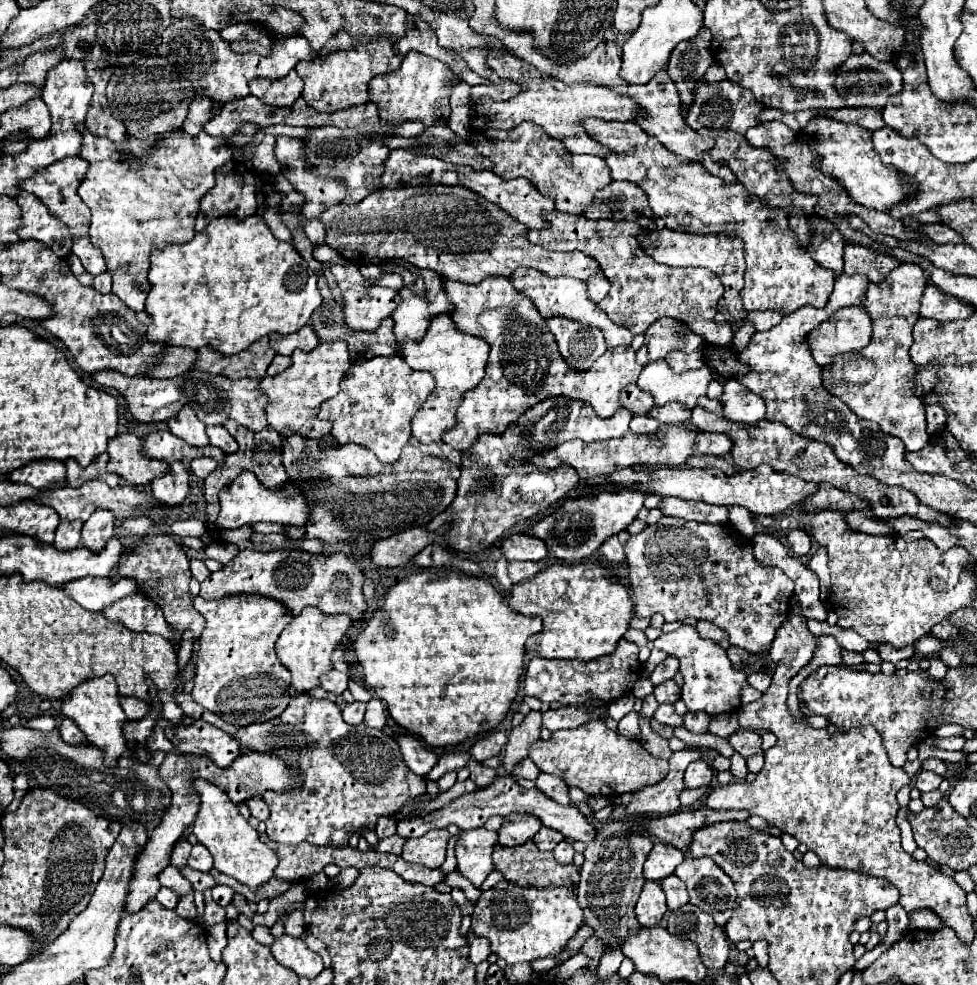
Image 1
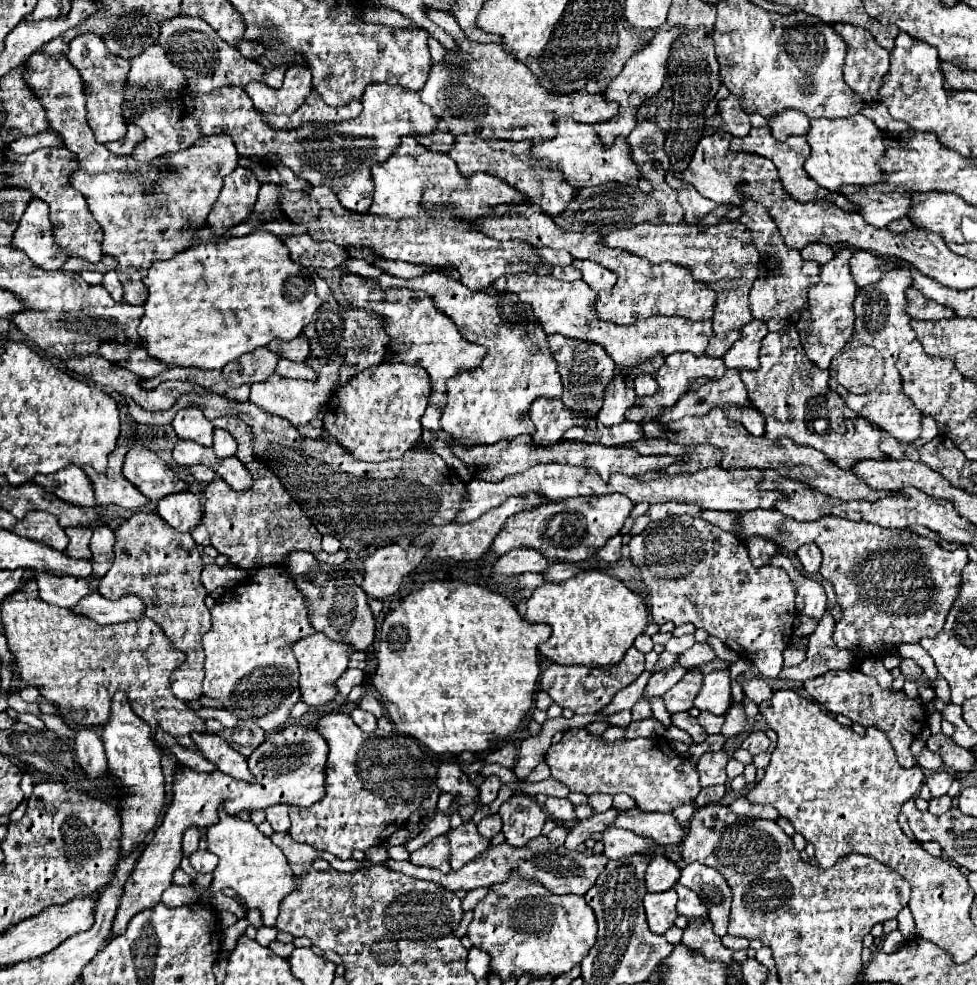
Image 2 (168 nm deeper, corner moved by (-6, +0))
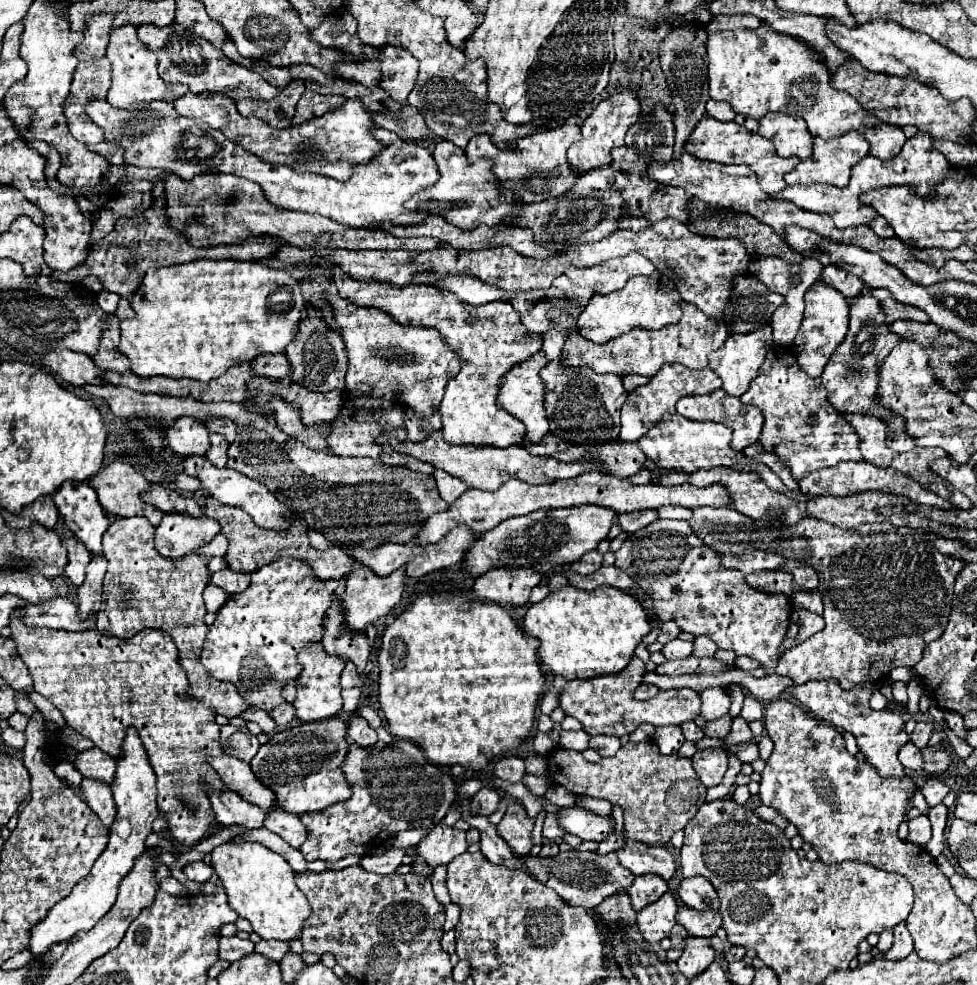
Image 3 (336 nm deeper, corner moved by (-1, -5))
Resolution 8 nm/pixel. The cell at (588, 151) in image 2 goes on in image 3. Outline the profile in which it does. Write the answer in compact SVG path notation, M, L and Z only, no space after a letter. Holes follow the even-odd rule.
M560 126L556 130L546 130L538 132L526 138L520 138L514 142L510 148L498 148L490 134L478 134L474 136L468 146L464 148L468 162L486 158L492 162L492 174L496 182L504 186L504 190L510 190L514 194L514 200L520 198L522 204L534 204L538 200L548 200L556 198L564 192L568 192L576 184L576 174L570 172L570 164L566 160L566 150L578 142L580 136L580 126Z

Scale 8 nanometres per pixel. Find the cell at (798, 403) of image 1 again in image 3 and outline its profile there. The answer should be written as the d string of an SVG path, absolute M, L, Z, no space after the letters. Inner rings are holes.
M772 348L766 362L760 368L758 378L750 382L750 388L740 396L742 404L756 406L764 412L764 430L760 444L770 450L782 462L788 464L794 478L802 478L814 470L836 466L838 462L862 460L860 440L854 428L844 420L840 412L828 402L826 388L820 380L810 378L796 362L790 348Z

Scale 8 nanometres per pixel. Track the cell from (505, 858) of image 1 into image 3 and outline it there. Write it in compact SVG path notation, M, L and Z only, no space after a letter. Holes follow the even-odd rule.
M568 850L568 852L560 852L554 858L524 856L522 860L526 862L526 866L534 874L534 878L538 882L542 882L544 886L552 888L566 904L582 906L586 910L594 910L602 900L626 890L634 882L634 874L630 874L630 870L626 870L618 862L616 852L600 856L598 852Z

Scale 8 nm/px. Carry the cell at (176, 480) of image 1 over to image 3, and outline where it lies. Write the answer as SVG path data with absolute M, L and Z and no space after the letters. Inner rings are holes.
M164 514L156 528L156 550L164 558L184 558L186 554L196 554L218 532L218 522L206 516L192 518L186 514Z

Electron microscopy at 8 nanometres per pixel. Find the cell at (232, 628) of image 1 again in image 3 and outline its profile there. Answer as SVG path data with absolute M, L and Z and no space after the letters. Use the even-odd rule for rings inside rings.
M280 558L252 574L250 586L240 592L232 594L226 604L216 612L214 624L208 628L208 636L202 650L202 664L208 670L208 674L216 680L226 680L238 686L240 694L254 706L262 710L272 710L278 704L284 704L282 700L282 686L288 680L298 678L300 674L300 662L298 652L314 642L320 642L324 636L324 616L332 604L332 598L338 590L336 580L320 580L310 564L298 560L298 558Z

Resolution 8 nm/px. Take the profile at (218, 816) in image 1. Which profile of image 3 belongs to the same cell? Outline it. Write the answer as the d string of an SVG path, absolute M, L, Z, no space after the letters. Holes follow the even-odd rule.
M226 842L214 848L212 864L214 872L220 876L220 884L226 888L230 908L240 918L246 918L260 938L282 942L300 938L304 920L312 910L306 896L294 884L296 872L280 854L258 842Z

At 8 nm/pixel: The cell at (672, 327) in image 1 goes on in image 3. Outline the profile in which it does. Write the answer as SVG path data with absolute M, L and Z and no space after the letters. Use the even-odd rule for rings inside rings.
M336 266L332 268L332 282L338 286L338 294L350 302L354 302L356 306L364 306L364 308L378 308L386 314L390 314L394 318L394 322L404 324L404 326L414 326L414 328L436 328L442 336L442 340L446 342L446 346L458 354L460 362L460 372L456 378L452 378L446 386L446 394L442 398L440 404L440 414L442 414L442 432L446 442L450 444L474 444L474 446L512 446L512 444L522 444L524 434L526 434L526 426L522 422L518 422L516 418L512 418L506 410L496 406L496 394L498 394L498 386L500 386L500 378L518 362L530 358L532 354L536 354L542 346L542 338L538 334L530 334L520 318L518 312L512 308L510 302L490 302L484 306L470 306L462 300L458 300L454 294L446 292L446 290L438 290L434 286L426 286L426 284L412 284L406 288L396 288L384 282L358 282L350 276L346 276L342 270L338 270Z

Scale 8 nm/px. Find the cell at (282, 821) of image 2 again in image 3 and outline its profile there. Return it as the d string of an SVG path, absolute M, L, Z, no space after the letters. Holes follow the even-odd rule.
M272 812L266 816L264 826L270 832L276 832L280 838L284 838L292 848L300 850L302 842L306 840L306 826L302 826L298 814L290 814L290 812Z

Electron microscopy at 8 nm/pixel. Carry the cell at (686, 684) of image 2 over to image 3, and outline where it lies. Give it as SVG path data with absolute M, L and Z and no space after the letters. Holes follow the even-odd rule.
M632 658L626 668L614 675L598 676L590 680L570 680L560 696L560 708L568 716L580 720L588 734L606 734L606 736L624 736L632 734L632 726L652 724L652 726L666 726L666 724L684 724L694 720L700 714L700 694L690 688L680 690L664 690L652 700L636 702L634 698L636 688L641 684L642 674L646 672L644 662L640 658Z

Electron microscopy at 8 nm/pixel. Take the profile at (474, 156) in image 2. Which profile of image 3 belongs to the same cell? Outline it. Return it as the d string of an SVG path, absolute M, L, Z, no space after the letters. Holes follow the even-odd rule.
M440 140L434 146L432 156L438 164L440 180L434 186L420 190L420 194L414 194L414 198L410 198L410 202L406 202L406 210L422 210L422 202L448 202L448 204L452 204L452 210L448 210L440 216L462 230L474 230L476 226L482 226L482 224L496 226L504 220L504 216L514 214L520 208L524 208L524 204L514 202L512 192L498 190L500 186L490 172L488 160L478 160L474 164L466 164L464 150L454 146L452 142L446 142L446 140Z

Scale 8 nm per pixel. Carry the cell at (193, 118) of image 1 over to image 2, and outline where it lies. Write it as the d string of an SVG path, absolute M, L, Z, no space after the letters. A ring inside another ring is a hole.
M375 83L365 89L363 111L357 119L343 123L305 123L297 129L271 129L255 111L251 99L241 87L221 87L211 93L195 93L187 89L183 93L183 105L191 117L195 117L203 137L227 133L237 147L239 155L271 157L293 169L299 177L311 185L327 185L335 189L341 205L349 211L365 213L371 207L371 165L385 161L407 135L419 139L429 137L437 129L439 117L423 105L419 91L403 87L391 87L387 83ZM329 135L367 137L371 143L329 143Z

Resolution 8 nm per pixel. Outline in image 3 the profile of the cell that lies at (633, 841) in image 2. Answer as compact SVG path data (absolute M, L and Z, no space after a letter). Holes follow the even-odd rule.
M632 842L616 852L620 862L634 874L658 874L666 882L670 882L676 876L676 862L670 850L664 846L646 846L642 842Z

